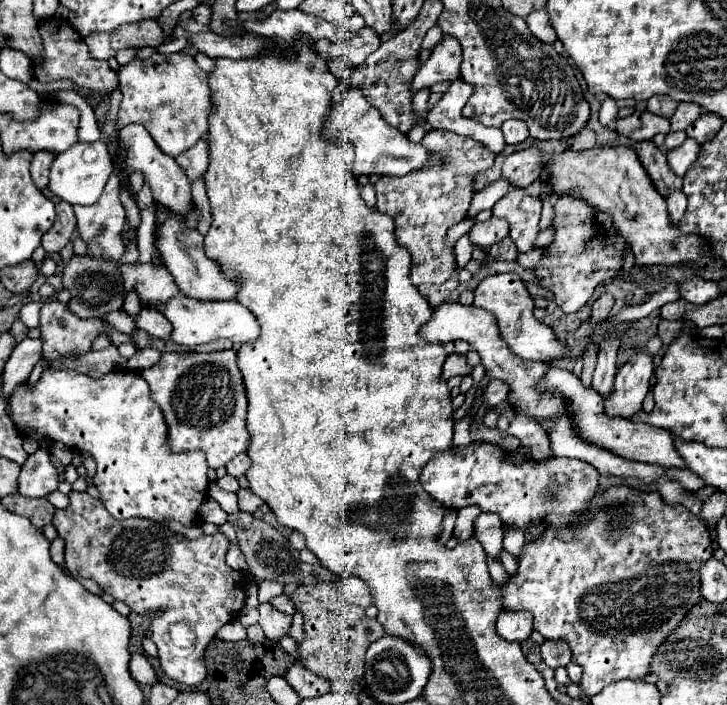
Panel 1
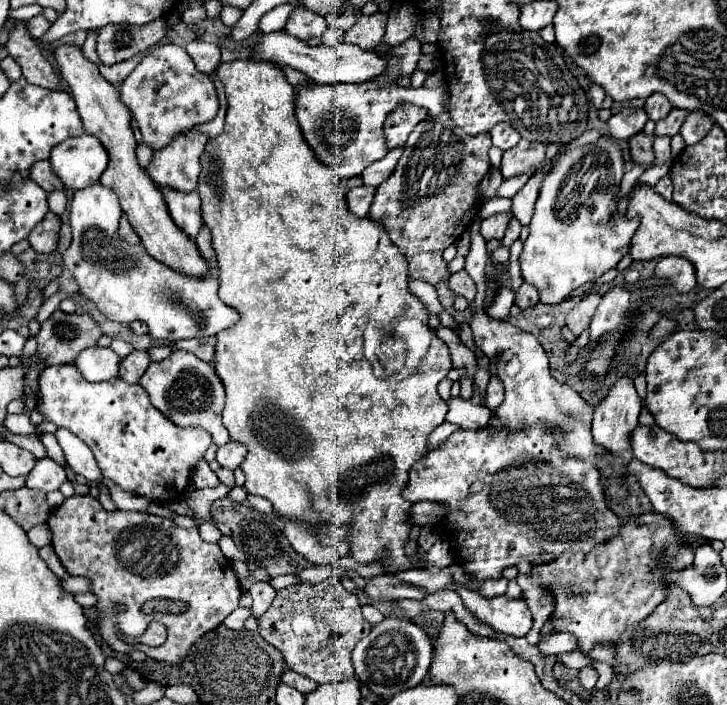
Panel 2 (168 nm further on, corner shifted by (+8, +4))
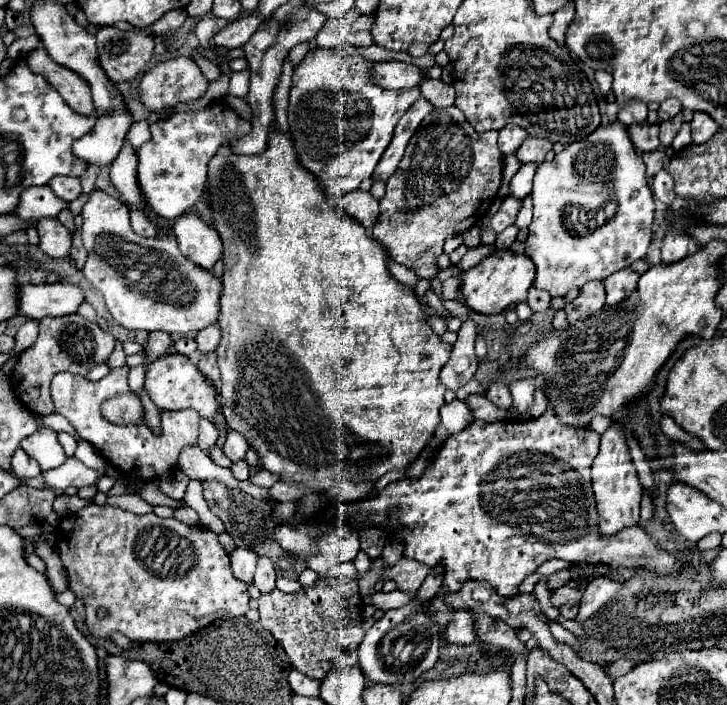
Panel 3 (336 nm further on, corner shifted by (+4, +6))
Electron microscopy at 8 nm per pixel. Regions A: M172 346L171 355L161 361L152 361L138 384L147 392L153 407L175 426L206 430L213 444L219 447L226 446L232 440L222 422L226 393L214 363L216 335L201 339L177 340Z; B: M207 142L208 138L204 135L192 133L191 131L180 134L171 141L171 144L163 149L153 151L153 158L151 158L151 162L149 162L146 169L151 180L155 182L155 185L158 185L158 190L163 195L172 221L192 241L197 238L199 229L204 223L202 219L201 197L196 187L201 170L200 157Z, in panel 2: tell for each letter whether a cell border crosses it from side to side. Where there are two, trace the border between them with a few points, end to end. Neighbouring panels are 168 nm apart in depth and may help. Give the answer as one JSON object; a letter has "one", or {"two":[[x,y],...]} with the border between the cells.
{"A":{"two":[[173,348],[187,350],[203,360],[213,361]]},"B":{"two":[[158,185],[166,185],[183,192],[196,189]]}}

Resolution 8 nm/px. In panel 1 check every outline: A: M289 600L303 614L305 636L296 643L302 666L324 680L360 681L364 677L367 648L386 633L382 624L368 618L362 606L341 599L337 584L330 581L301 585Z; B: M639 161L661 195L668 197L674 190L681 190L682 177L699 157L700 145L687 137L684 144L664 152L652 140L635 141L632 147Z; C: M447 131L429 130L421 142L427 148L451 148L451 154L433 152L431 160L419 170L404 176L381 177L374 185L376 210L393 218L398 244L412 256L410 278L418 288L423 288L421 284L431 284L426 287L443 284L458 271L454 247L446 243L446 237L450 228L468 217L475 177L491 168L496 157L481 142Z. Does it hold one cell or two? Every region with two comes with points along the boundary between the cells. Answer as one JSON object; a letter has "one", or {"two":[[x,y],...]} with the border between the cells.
{"A":"one","B":{"two":[[666,153],[668,166],[676,175],[681,177]]},"C":"one"}

